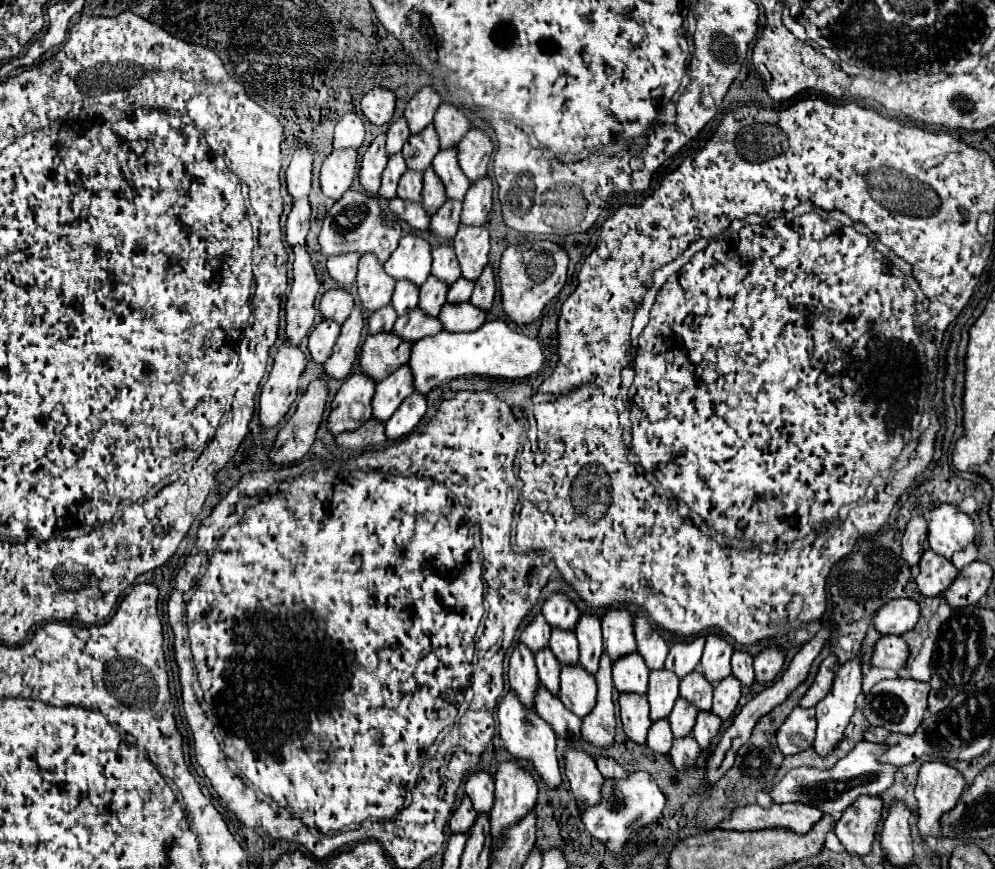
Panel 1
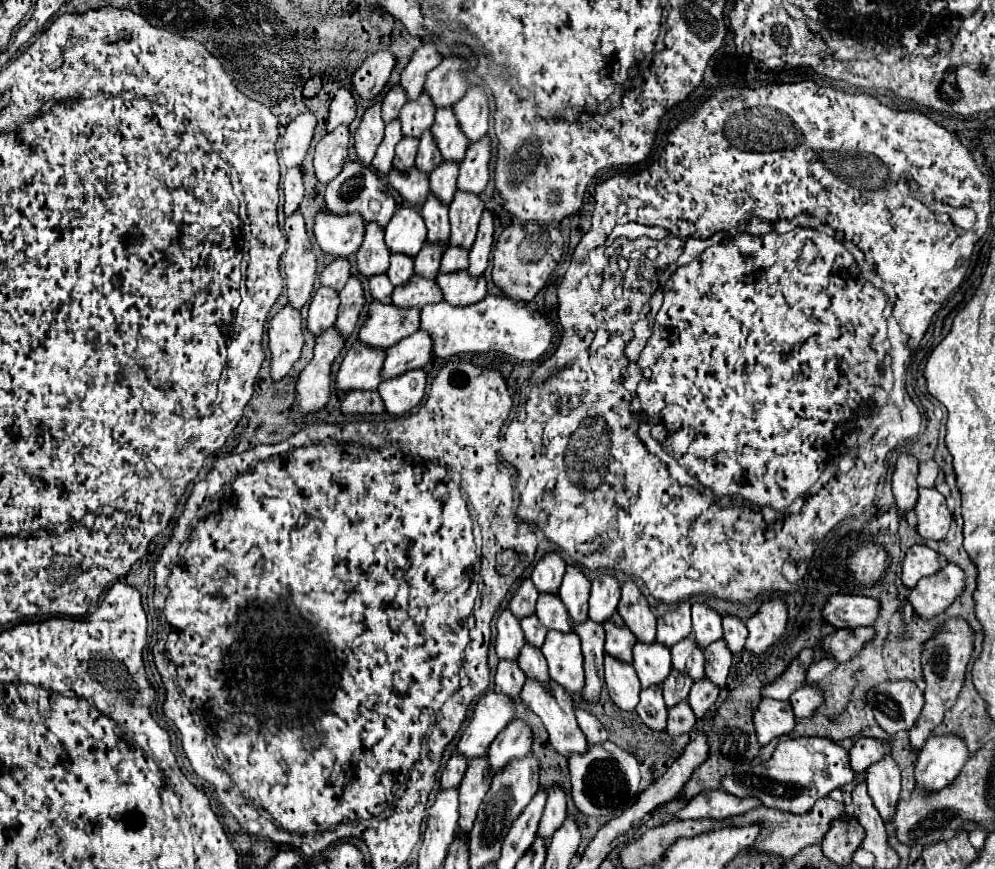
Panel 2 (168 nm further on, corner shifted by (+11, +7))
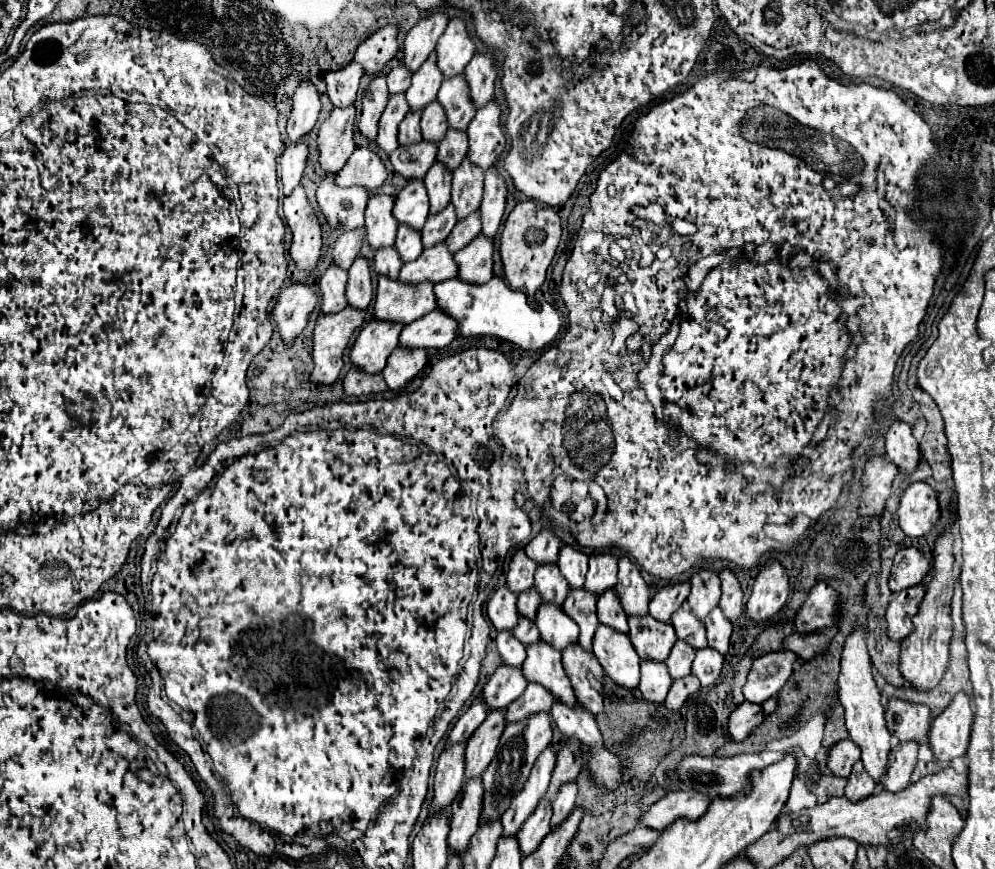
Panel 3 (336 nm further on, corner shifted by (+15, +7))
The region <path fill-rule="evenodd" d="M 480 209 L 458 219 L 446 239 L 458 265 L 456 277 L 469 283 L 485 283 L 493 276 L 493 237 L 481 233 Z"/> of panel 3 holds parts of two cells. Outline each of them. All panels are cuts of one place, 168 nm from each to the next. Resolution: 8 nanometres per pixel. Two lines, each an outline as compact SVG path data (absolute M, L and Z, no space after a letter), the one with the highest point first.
M480 209L466 215L465 218L458 219L453 230L450 230L449 237L446 239L448 250L456 254L461 247L467 246L473 238L476 238L482 230L482 219Z
M479 233L454 255L458 265L456 277L469 283L485 283L493 276L493 237Z

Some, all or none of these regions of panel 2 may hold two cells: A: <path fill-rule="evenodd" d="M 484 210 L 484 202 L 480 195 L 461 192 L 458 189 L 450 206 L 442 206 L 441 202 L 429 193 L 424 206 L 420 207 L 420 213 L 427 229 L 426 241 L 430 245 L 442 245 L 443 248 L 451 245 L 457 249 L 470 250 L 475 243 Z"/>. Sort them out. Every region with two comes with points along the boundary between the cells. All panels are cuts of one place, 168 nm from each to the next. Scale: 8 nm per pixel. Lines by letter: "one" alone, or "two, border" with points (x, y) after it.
A: two, border (448, 206), (449, 225), (448, 244)

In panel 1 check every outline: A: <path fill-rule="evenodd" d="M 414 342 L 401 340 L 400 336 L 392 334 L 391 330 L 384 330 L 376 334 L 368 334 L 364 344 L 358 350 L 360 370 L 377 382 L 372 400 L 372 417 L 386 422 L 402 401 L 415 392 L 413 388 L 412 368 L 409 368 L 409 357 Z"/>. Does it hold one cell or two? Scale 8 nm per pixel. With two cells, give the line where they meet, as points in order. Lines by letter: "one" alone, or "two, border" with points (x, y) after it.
A: two, border (408, 362), (402, 364), (377, 382)

